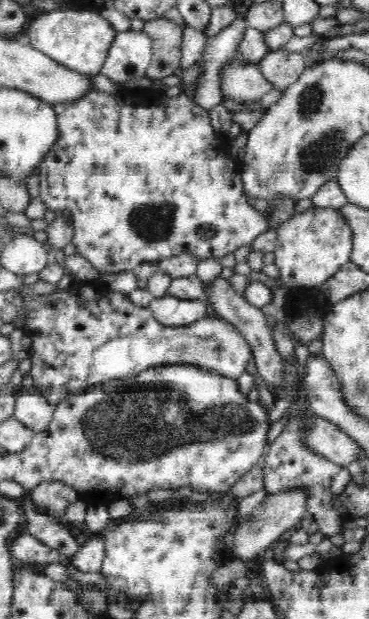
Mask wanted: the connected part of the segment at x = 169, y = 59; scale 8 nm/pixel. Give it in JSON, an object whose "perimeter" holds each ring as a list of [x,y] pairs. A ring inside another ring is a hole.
{"perimeter":[[[170,19],[147,21],[143,33],[152,41],[153,56],[147,72],[150,79],[161,79],[180,70],[183,29]]]}

